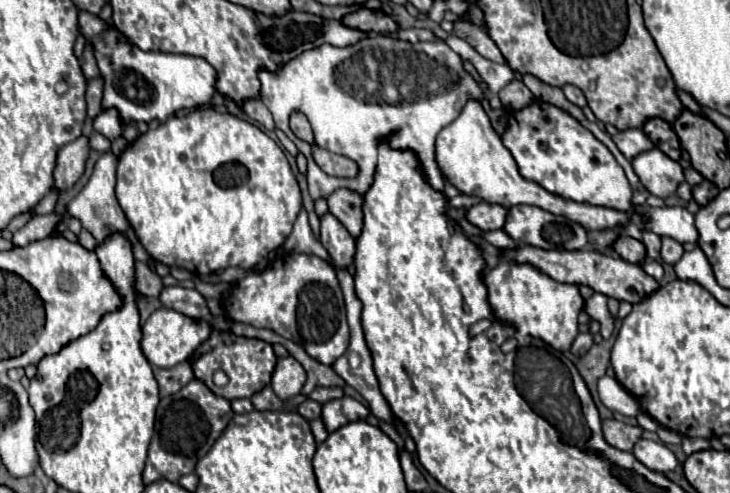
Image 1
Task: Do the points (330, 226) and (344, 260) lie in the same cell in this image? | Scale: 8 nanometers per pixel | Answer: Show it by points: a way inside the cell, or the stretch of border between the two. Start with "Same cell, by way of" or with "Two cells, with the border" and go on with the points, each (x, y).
Same cell, by way of (342, 261)

